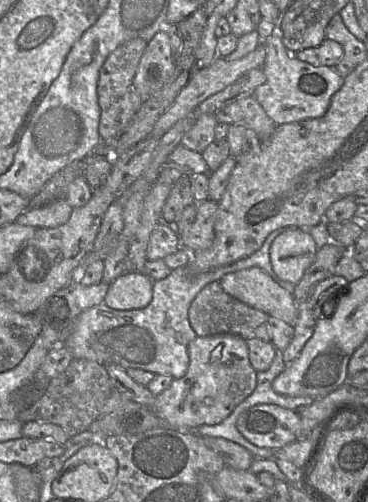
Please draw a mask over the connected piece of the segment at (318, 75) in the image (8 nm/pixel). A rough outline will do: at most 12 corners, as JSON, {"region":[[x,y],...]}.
{"region":[[278,32],[240,36],[261,41],[266,80],[253,96],[277,126],[323,116],[344,78],[294,57]]}

